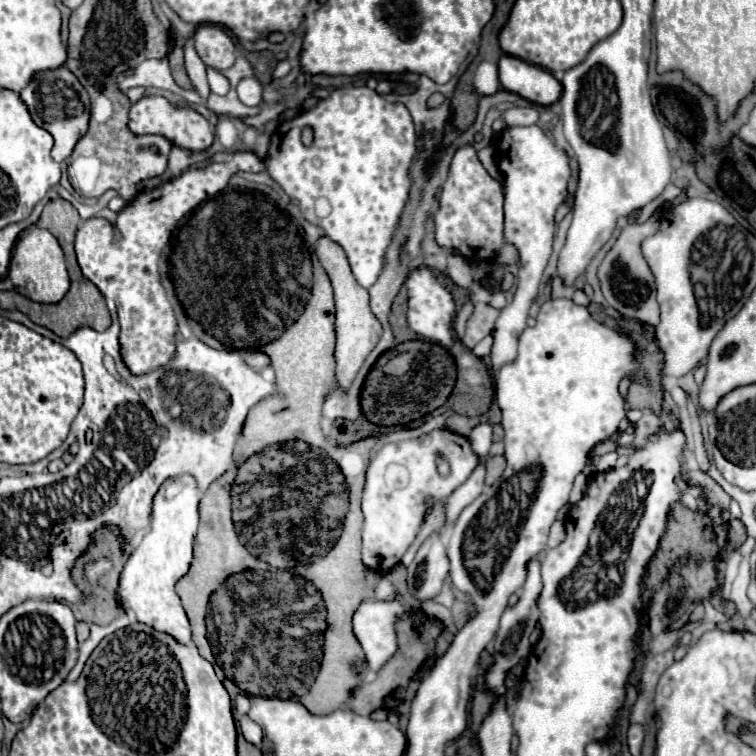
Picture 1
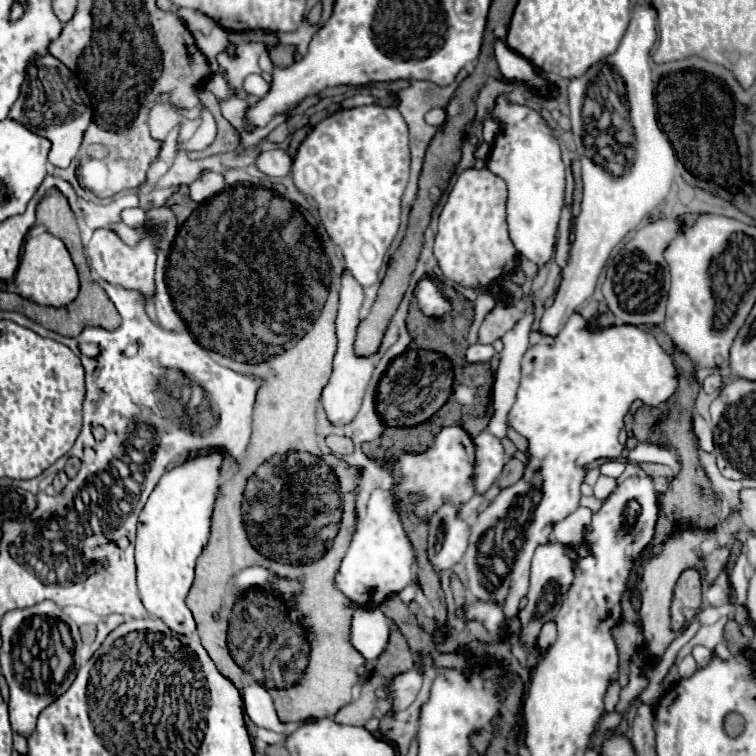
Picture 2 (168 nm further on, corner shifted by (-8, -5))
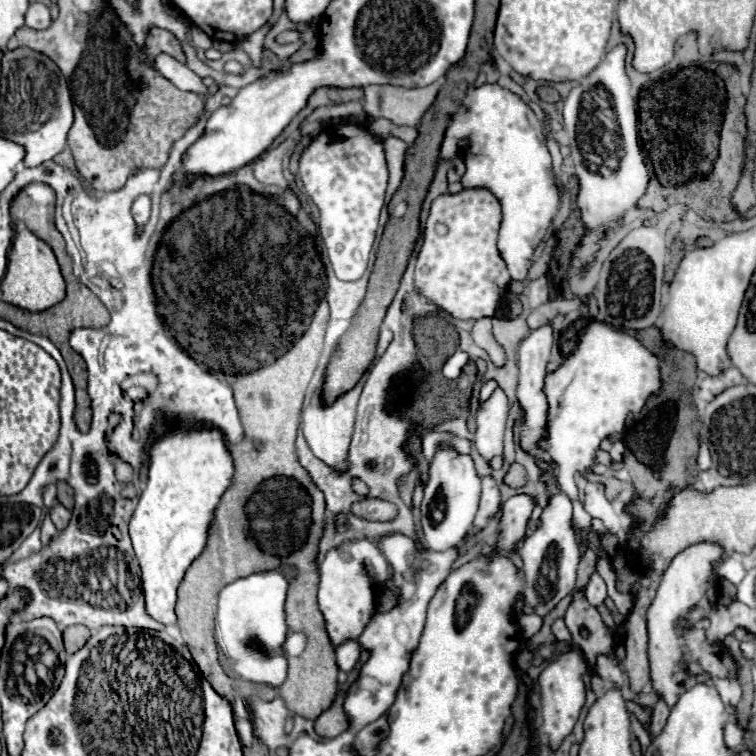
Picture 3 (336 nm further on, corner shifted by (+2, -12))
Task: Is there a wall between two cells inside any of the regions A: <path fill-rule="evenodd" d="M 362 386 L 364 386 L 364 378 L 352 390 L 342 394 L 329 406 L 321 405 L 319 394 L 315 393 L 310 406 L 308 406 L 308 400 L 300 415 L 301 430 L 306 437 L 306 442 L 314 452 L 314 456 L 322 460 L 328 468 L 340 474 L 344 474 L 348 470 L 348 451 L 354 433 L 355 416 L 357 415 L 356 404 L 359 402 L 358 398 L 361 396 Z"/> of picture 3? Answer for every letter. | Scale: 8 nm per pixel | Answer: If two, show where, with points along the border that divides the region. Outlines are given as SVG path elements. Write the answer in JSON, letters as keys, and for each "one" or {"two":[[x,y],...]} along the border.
{"A":"one"}

